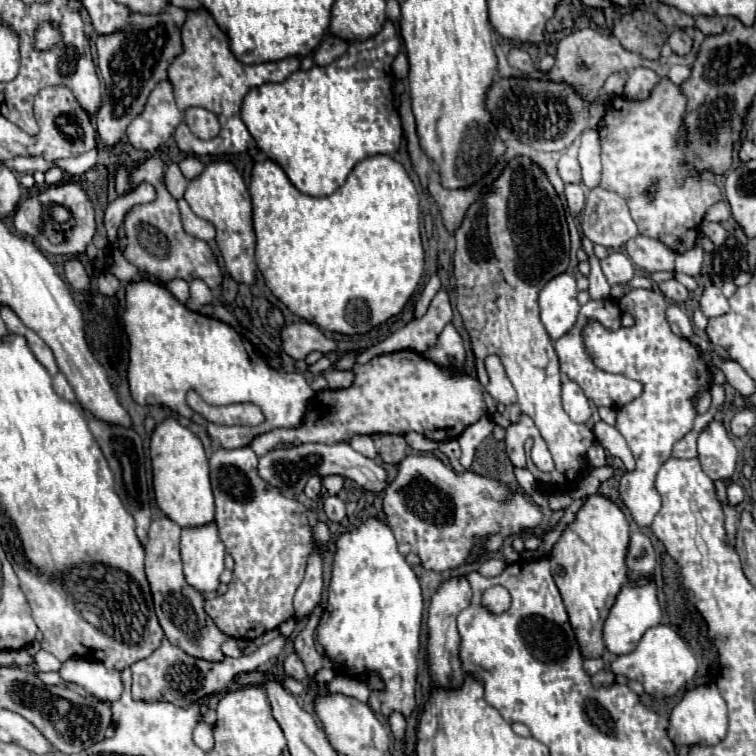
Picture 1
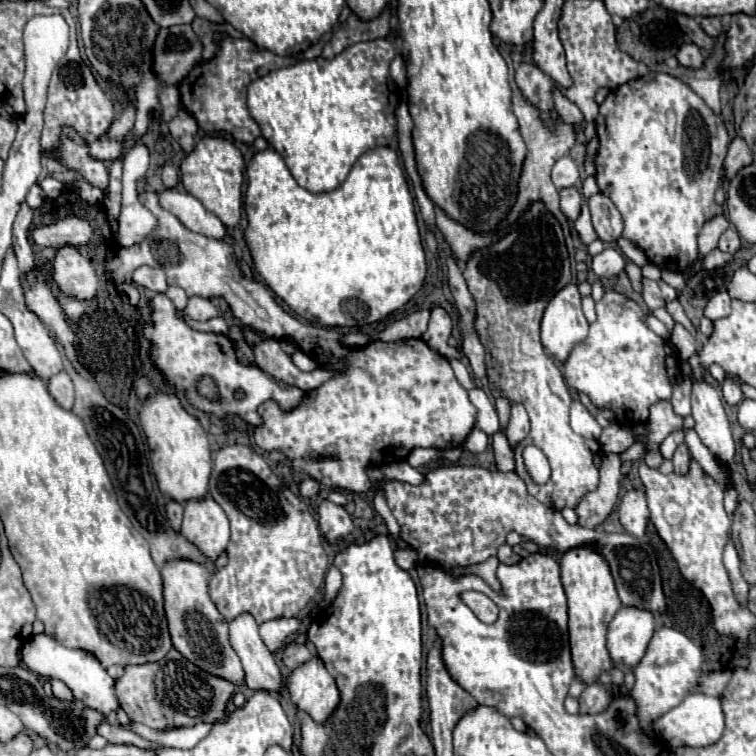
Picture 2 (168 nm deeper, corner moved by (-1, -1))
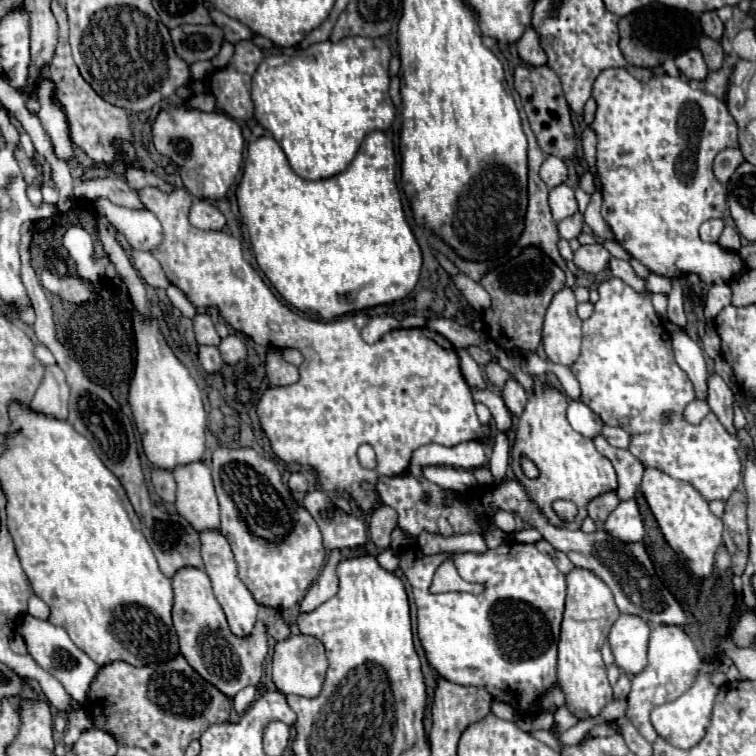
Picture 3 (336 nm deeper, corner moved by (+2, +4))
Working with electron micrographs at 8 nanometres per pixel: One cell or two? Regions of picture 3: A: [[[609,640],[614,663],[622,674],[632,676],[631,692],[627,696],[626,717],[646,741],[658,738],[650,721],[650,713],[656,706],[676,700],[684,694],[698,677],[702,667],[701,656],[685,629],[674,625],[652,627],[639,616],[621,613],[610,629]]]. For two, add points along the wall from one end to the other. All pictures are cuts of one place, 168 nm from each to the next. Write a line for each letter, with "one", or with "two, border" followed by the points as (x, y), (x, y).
A: two, border (652, 627), (648, 637), (647, 664), (632, 676)

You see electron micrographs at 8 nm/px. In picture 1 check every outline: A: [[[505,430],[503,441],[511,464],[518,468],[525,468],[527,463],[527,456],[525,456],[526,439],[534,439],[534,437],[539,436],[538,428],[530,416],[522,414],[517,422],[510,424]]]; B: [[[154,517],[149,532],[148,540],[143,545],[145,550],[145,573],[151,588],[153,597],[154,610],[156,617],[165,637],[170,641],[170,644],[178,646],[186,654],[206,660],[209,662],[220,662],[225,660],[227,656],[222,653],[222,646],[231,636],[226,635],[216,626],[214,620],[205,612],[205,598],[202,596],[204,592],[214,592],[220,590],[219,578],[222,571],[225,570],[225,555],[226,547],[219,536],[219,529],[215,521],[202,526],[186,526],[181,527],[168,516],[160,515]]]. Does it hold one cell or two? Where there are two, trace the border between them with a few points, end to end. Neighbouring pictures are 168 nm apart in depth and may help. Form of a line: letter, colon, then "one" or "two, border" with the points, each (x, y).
A: one
B: two, border (182, 527), (179, 547), (184, 577), (188, 583), (201, 593)

